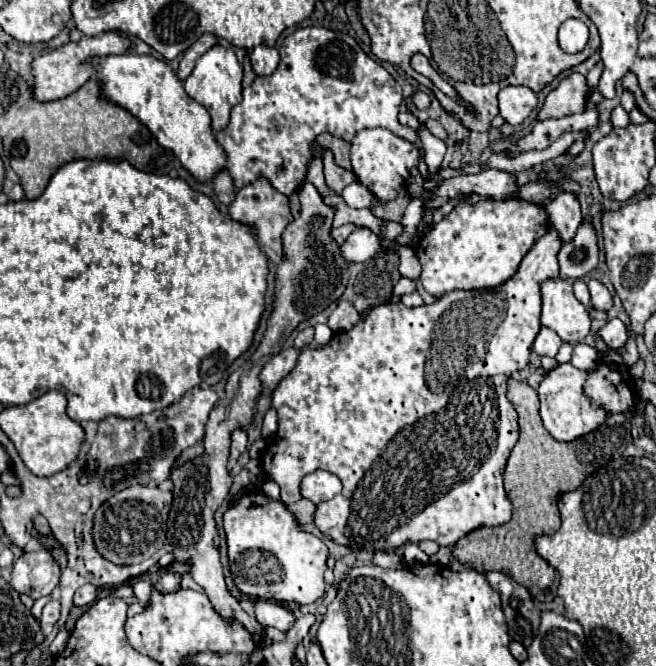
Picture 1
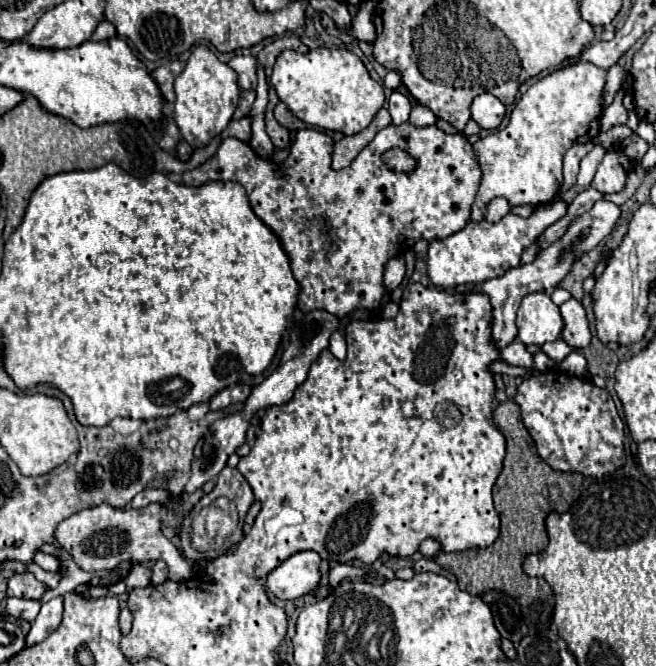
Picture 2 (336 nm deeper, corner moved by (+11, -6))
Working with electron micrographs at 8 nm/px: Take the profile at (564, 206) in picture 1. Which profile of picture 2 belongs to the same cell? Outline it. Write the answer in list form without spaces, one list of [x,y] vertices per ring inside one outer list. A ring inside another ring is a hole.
[[[584,143],[584,145],[574,145],[572,149],[568,149],[568,153],[564,155],[564,181],[562,187],[558,191],[558,195],[554,197],[554,201],[560,201],[560,195],[564,191],[568,191],[568,187],[572,187],[576,183],[576,175],[578,175],[578,163],[580,159],[592,149],[592,143]]]

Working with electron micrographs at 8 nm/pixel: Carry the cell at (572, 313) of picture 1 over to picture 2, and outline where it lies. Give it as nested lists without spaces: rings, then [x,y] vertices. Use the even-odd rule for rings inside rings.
[[[530,293],[522,299],[522,305],[518,309],[516,317],[516,327],[518,327],[518,339],[524,345],[544,345],[550,341],[560,339],[560,331],[564,329],[564,319],[560,319],[560,309],[554,305],[548,293]]]

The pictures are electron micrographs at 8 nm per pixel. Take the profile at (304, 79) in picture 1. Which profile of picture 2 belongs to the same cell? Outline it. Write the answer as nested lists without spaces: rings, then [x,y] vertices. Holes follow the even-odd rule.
[[[320,47],[308,53],[286,49],[278,55],[270,81],[280,101],[286,103],[298,119],[342,135],[356,135],[366,129],[386,101],[382,85],[368,75],[360,57],[348,49]]]

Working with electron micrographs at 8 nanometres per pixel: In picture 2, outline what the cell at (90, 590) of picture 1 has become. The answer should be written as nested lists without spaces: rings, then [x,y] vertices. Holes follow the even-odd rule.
[[[54,597],[52,601],[44,603],[38,617],[32,621],[32,627],[26,635],[26,645],[36,645],[44,641],[62,621],[62,611],[64,611],[64,599]]]

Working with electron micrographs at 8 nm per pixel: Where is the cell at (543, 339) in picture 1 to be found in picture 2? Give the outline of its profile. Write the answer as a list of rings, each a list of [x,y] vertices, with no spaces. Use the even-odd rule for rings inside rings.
[[[514,339],[504,351],[502,351],[502,361],[516,365],[516,367],[524,367],[524,369],[532,369],[534,365],[534,357],[532,353],[526,349],[524,343],[520,343],[520,339]]]

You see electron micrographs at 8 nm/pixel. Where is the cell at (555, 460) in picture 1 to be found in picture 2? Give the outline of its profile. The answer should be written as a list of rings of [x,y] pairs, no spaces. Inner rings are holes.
[[[502,401],[498,403],[498,407],[494,409],[494,423],[496,427],[502,431],[502,435],[506,437],[506,459],[504,459],[504,469],[494,485],[494,505],[498,509],[498,515],[502,519],[502,527],[500,527],[500,537],[486,549],[468,549],[464,553],[444,553],[440,551],[434,561],[452,571],[456,575],[458,585],[472,593],[472,595],[482,595],[488,589],[498,589],[498,591],[506,591],[508,595],[512,595],[518,603],[520,603],[520,610],[522,620],[530,627],[532,633],[544,633],[550,627],[552,621],[552,607],[554,607],[554,593],[548,583],[541,578],[532,579],[530,575],[526,575],[522,571],[522,561],[528,553],[538,553],[548,545],[548,533],[546,533],[546,525],[544,519],[550,511],[558,511],[564,513],[570,509],[572,501],[578,499],[580,491],[582,491],[582,481],[584,475],[582,473],[562,473],[562,471],[554,471],[550,465],[546,465],[540,455],[536,453],[536,445],[530,437],[530,433],[526,431],[522,419],[520,419],[520,407],[514,401]]]

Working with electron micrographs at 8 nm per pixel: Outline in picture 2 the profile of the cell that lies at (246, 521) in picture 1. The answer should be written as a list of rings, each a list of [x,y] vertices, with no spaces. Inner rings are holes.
[[[300,551],[280,563],[266,575],[266,589],[278,599],[296,599],[312,589],[320,581],[320,555],[316,551]]]

